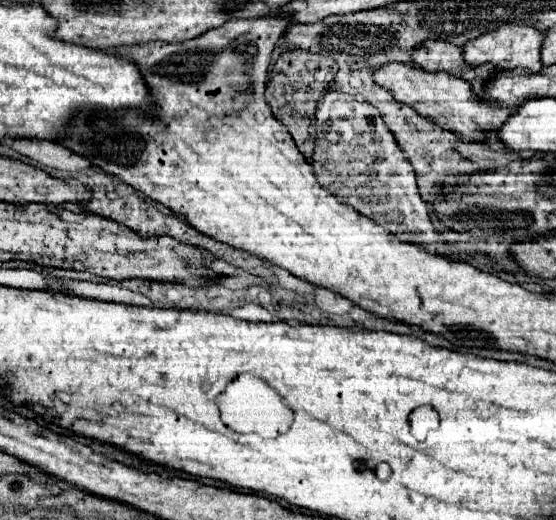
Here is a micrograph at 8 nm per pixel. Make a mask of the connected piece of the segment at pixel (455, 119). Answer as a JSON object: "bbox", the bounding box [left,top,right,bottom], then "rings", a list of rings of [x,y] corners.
{"bbox":[373,62,515,144],"rings":[[[387,62],[381,68],[377,68],[373,72],[375,82],[389,90],[393,94],[393,98],[397,102],[409,104],[411,108],[417,110],[419,116],[429,118],[431,122],[439,124],[441,128],[461,134],[463,138],[469,138],[473,142],[489,142],[495,144],[497,142],[497,128],[511,116],[511,112],[515,108],[501,108],[501,106],[491,106],[483,100],[479,100],[471,86],[459,78],[453,78],[447,72],[425,72],[417,66],[409,66],[409,64],[401,64],[401,62]]]}

